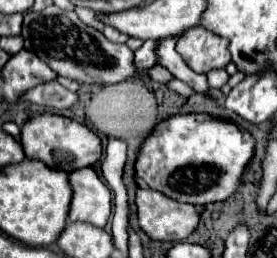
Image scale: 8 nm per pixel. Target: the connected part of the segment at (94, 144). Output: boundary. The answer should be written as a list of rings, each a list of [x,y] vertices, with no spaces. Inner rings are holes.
[[[45,112],[41,116],[27,120],[21,128],[19,142],[21,142],[27,158],[41,160],[47,166],[53,166],[63,172],[73,172],[77,168],[91,166],[101,158],[101,152],[103,152],[101,138],[95,132],[91,132],[87,126],[83,126],[67,116],[59,116],[59,114],[51,114],[51,112]]]

